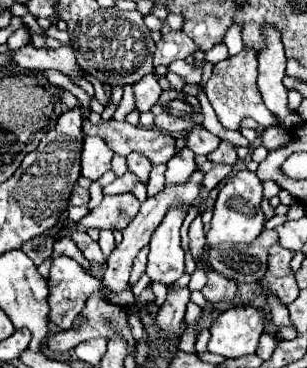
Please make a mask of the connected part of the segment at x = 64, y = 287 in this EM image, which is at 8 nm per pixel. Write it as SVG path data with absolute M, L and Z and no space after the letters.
M65 255L55 257L49 273L49 321L63 331L71 329L87 297L102 287L103 283L95 275L87 275L77 261Z

